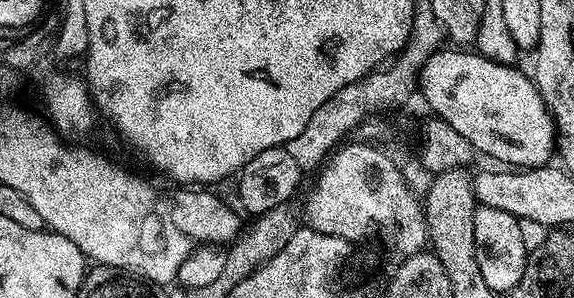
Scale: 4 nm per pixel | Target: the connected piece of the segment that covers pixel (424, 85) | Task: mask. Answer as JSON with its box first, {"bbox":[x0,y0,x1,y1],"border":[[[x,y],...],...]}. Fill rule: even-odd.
{"bbox":[418,48,558,168],"border":[[[441,48],[429,58],[423,59],[418,79],[418,94],[424,97],[426,105],[432,109],[431,113],[450,124],[454,132],[462,132],[466,140],[481,155],[489,154],[497,158],[497,163],[507,164],[512,168],[531,168],[546,166],[553,161],[554,151],[558,146],[556,128],[549,114],[544,97],[536,89],[536,83],[528,78],[512,64],[495,62],[484,58],[481,54],[455,54],[452,50]]]}

